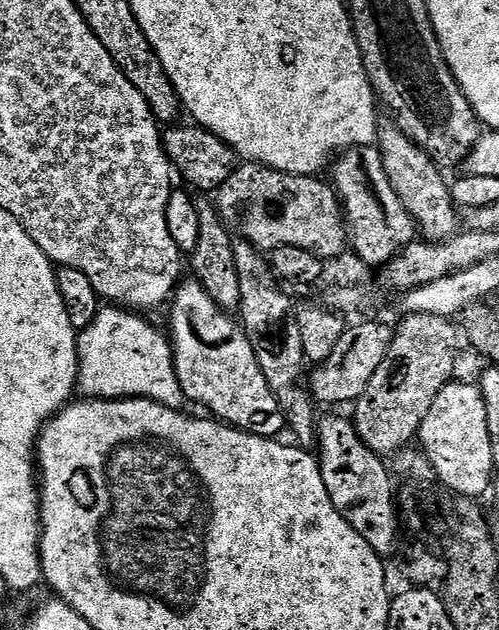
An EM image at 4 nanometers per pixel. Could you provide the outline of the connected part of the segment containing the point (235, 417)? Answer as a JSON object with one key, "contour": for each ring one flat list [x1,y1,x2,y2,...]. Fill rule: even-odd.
{"contour":[[195,280,181,281,174,297,172,306,172,359,176,365,178,384,182,388,185,399,189,403,197,402,205,406,213,419,219,420,235,429,245,430,259,438,276,438,279,430,285,429,284,414,280,410,280,402,276,393,266,384,266,376,262,376,262,368,258,364,256,349,252,346,241,323,229,311,220,307,211,296]]}

